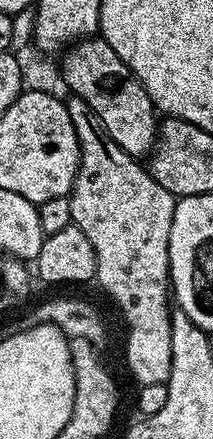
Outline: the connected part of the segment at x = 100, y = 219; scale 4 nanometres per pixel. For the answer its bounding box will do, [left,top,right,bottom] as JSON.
[66,95,177,385]

